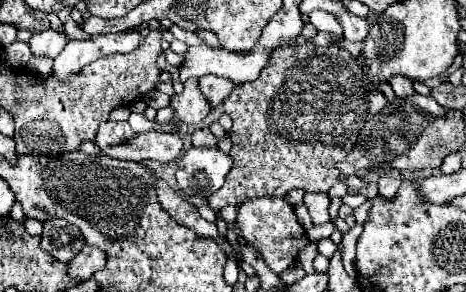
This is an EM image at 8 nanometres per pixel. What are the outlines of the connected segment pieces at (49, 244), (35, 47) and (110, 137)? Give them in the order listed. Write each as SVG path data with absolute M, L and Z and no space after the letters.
M65 219L45 221L41 233L41 245L59 261L71 261L79 249L83 249L85 241L79 229Z
M55 29L39 31L29 41L33 55L45 55L45 57L51 57L51 59L55 59L63 51L65 43L67 43L65 35L55 31Z
M105 121L105 123L101 123L99 129L97 129L95 143L99 143L101 147L105 147L105 145L117 145L117 143L129 141L131 137L135 137L135 133L131 131L131 127L129 127L127 121L123 121L123 123Z

